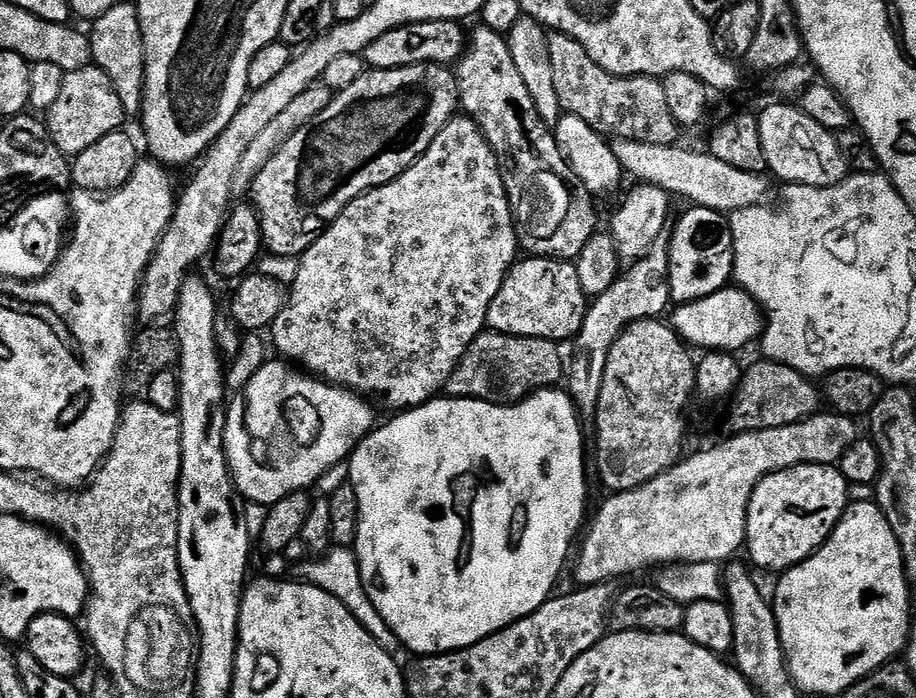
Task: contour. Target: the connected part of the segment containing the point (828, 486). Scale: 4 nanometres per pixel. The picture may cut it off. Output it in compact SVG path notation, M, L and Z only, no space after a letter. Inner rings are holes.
M799 464L762 477L748 500L748 521L744 527L747 559L760 568L787 570L801 564L806 557L813 556L849 507L849 485L850 481L841 469L831 464Z

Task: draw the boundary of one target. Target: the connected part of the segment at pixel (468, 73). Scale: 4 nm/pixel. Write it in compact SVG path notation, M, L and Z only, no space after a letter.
M479 25L469 35L464 55L455 65L457 97L461 109L477 124L480 120L508 120L510 118L539 118L534 101L525 90L514 60L510 56L507 39L492 28Z

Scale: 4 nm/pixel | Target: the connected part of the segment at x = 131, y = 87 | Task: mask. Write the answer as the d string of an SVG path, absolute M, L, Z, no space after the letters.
M122 2L95 17L93 24L96 25L90 31L90 39L95 67L101 68L116 87L125 113L139 113L144 98L144 45L140 38L140 23L135 7L131 3Z

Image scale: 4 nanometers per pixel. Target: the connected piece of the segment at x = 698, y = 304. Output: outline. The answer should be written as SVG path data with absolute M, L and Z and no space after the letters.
M725 286L714 294L710 294L701 300L692 300L689 304L680 304L677 312L673 311L670 316L670 323L680 335L681 340L689 345L704 348L700 350L715 350L727 352L729 354L739 353L739 348L743 344L748 344L751 340L759 341L762 336L762 309L743 288L739 286Z

